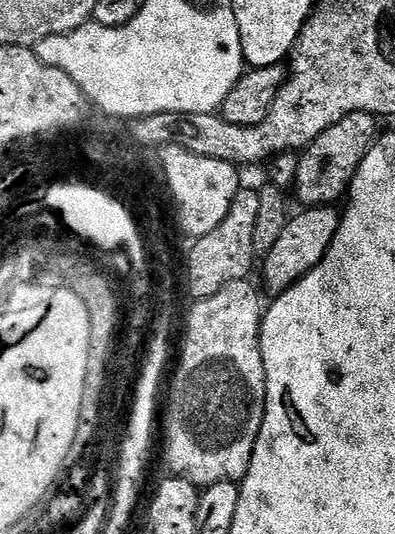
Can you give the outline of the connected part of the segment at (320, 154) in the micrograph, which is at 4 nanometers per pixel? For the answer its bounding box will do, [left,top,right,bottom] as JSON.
[294,112,378,206]

